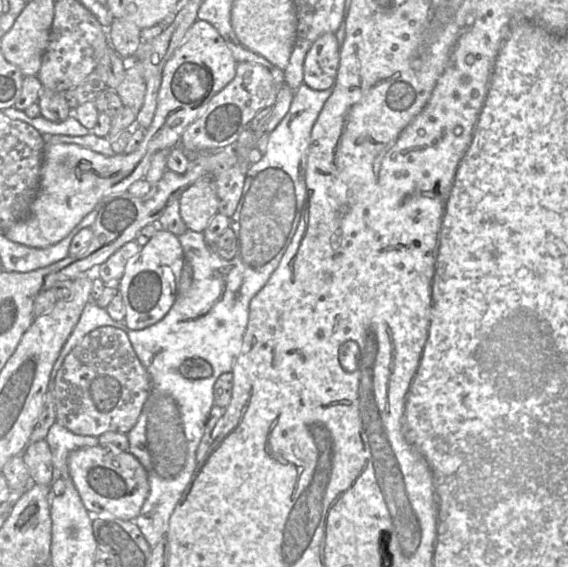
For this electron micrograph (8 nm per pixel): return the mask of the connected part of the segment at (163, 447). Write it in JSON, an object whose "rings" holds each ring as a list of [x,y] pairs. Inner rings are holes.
{"rings":[[[302,83],[294,92],[293,100],[291,102],[289,111],[285,115],[285,117],[281,120],[281,122],[277,125],[277,127],[271,131],[268,134],[268,140],[267,140],[267,146],[266,146],[266,151],[265,154],[262,156],[262,158],[256,162],[251,164],[249,167],[247,174],[246,174],[246,179],[243,187],[243,191],[241,194],[241,198],[239,200],[238,206],[234,212],[234,214],[229,218],[230,219],[230,225],[229,228],[233,230],[236,239],[237,239],[237,245],[236,245],[236,254],[235,256],[230,259],[230,260],[223,260],[221,257],[219,257],[205,242],[205,236],[203,232],[195,232],[193,230],[187,229],[181,236],[179,236],[179,241],[183,247],[184,254],[185,254],[185,259],[186,262],[188,262],[192,268],[193,271],[193,280],[192,284],[189,288],[189,290],[184,293],[184,294],[179,294],[169,310],[169,312],[162,318],[159,322],[156,324],[149,326],[147,328],[144,328],[142,330],[131,330],[129,329],[124,321],[119,322],[113,320],[110,315],[106,312],[105,309],[99,307],[95,302],[90,301],[84,308],[81,317],[73,329],[72,333],[70,334],[69,338],[67,339],[66,343],[64,344],[61,353],[57,359],[57,361],[54,364],[54,367],[52,369],[51,373],[51,381],[49,383],[49,391],[53,393],[54,389],[54,378],[55,375],[62,365],[62,362],[64,358],[69,354],[69,352],[76,347],[80,342],[83,340],[85,335],[93,331],[94,329],[102,326],[111,326],[115,327],[118,329],[121,329],[126,332],[128,335],[128,338],[132,344],[132,347],[139,358],[140,362],[146,369],[146,371],[149,374],[150,381],[151,381],[151,389],[149,396],[147,400],[145,401],[143,408],[141,410],[141,413],[137,419],[136,424],[134,427],[127,433],[127,437],[129,440],[129,453],[134,455],[137,460],[142,464],[142,466],[145,468],[147,472],[147,478],[148,478],[148,483],[149,483],[149,493],[148,496],[144,502],[144,505],[142,506],[142,511],[141,515],[137,516],[133,522],[134,524],[139,527],[140,531],[144,535],[145,539],[147,540],[149,546],[151,548],[154,548],[160,541],[165,537],[168,526],[169,526],[169,520],[170,517],[184,491],[186,488],[193,471],[195,470],[196,467],[196,451],[197,447],[200,443],[200,440],[203,436],[203,431],[205,428],[205,424],[207,422],[207,419],[209,417],[211,408],[213,406],[213,387],[214,384],[217,380],[217,378],[223,374],[223,373],[228,373],[232,371],[234,362],[236,358],[238,357],[241,348],[242,348],[242,343],[243,343],[243,336],[246,331],[246,327],[248,324],[248,319],[249,319],[249,305],[253,297],[266,285],[268,282],[269,278],[271,277],[272,273],[275,271],[275,269],[278,267],[285,251],[287,250],[289,244],[291,243],[291,240],[297,230],[298,223],[300,220],[300,217],[302,215],[303,207],[304,207],[304,202],[305,202],[305,174],[306,174],[306,169],[307,169],[307,157],[308,157],[308,151],[309,151],[309,145],[310,145],[310,136],[311,136],[311,130],[313,128],[314,123],[317,120],[317,117],[319,116],[319,113],[321,112],[325,102],[327,99],[330,97],[332,93],[332,88],[323,90],[323,91],[318,91],[318,90],[313,90],[309,88],[307,85]],[[190,358],[201,358],[205,360],[207,363],[209,363],[212,367],[212,375],[207,378],[199,378],[199,379],[189,379],[189,378],[184,378],[180,372],[180,368],[182,366],[183,370],[186,371],[187,369],[187,363],[191,361],[185,361]]]}

